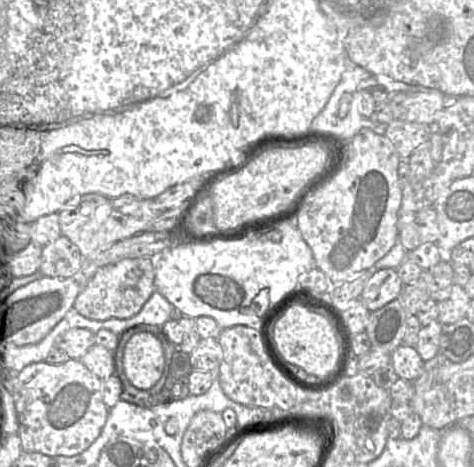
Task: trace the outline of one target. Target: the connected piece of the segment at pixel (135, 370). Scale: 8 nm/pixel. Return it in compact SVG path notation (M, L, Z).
M139 331L127 341L123 352L123 371L137 389L148 390L161 378L164 369L164 349L153 333Z

